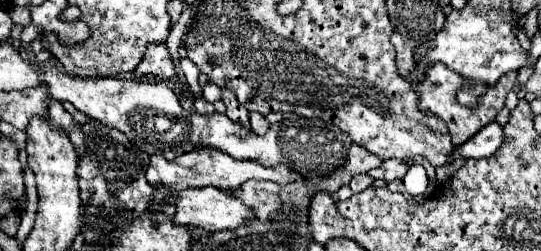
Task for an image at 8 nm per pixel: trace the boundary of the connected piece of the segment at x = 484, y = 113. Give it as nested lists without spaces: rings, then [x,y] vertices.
[[[436,64],[432,66],[432,70],[428,70],[428,82],[424,82],[424,86],[418,86],[418,96],[420,96],[420,110],[428,110],[434,114],[440,114],[440,118],[444,118],[444,122],[450,128],[452,134],[452,144],[454,146],[462,146],[466,140],[470,140],[474,134],[478,134],[488,122],[492,122],[496,118],[496,114],[500,112],[500,108],[506,102],[506,94],[512,90],[512,86],[516,84],[516,72],[508,72],[504,74],[496,86],[492,86],[492,90],[488,90],[488,94],[484,94],[484,98],[480,98],[480,106],[476,106],[476,110],[468,110],[466,106],[460,106],[454,98],[458,88],[470,88],[472,82],[466,80],[463,76],[458,76],[456,72],[448,70],[444,64]]]

